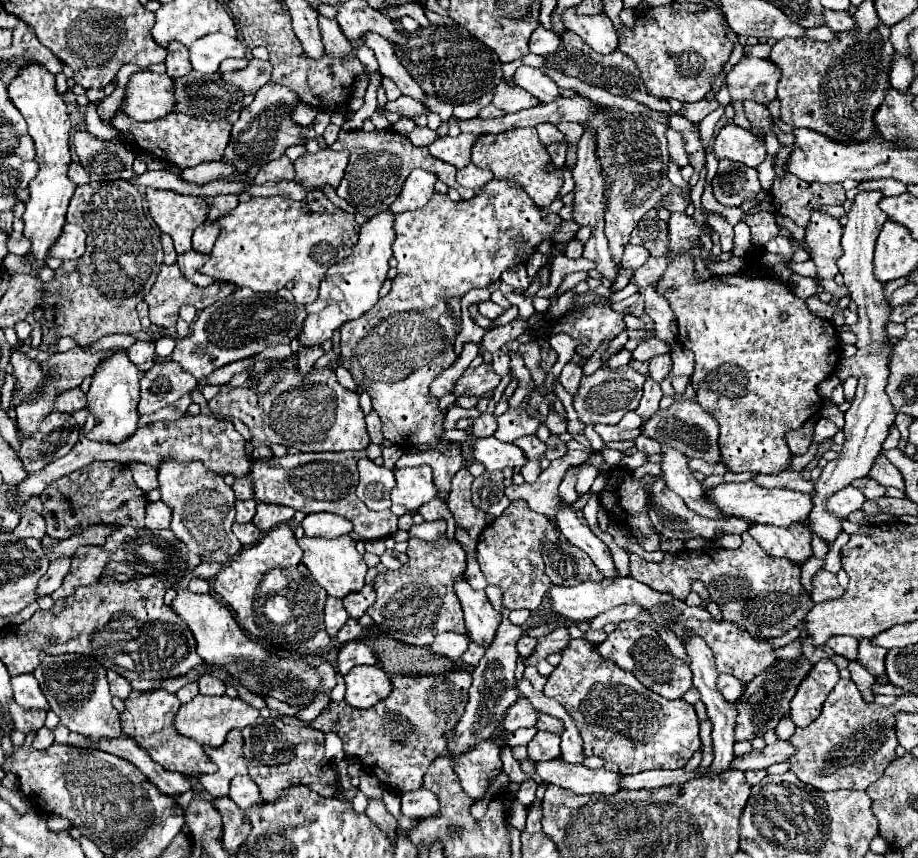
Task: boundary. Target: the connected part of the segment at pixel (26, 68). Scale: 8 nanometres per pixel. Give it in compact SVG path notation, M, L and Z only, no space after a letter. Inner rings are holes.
M24 62L12 82L8 84L8 96L12 104L20 110L28 124L28 134L34 140L36 146L36 162L40 166L36 178L30 182L30 200L26 202L26 212L22 216L24 220L24 236L30 240L32 248L26 256L22 256L32 272L30 276L38 276L40 270L46 266L46 258L58 236L62 234L62 228L66 224L66 208L74 194L76 184L68 178L66 168L70 164L70 131L71 121L66 114L66 104L62 96L56 90L54 74L46 72L42 64Z

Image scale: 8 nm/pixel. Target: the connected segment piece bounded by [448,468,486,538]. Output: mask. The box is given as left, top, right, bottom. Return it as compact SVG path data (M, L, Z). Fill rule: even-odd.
M462 468L460 472L454 474L452 480L452 492L448 496L448 508L454 516L456 526L464 528L472 538L478 538L480 532L484 530L486 522L484 522L484 512L480 512L478 508L472 506L470 502L470 484L472 484L474 476L470 474L468 468Z

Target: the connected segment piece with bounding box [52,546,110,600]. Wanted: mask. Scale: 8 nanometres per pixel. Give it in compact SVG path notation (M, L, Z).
M80 546L72 556L70 574L64 578L62 586L52 592L54 600L72 596L78 586L90 586L100 580L104 566L110 562L110 552L104 546Z

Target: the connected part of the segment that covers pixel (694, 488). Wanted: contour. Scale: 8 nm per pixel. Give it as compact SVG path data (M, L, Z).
M662 444L664 460L662 460L662 478L666 480L666 486L676 492L694 512L700 516L710 516L710 518L724 518L724 516L714 516L714 508L706 508L702 504L702 484L692 476L690 468L686 466L688 458L682 456L680 452L674 452L674 448L666 448Z

